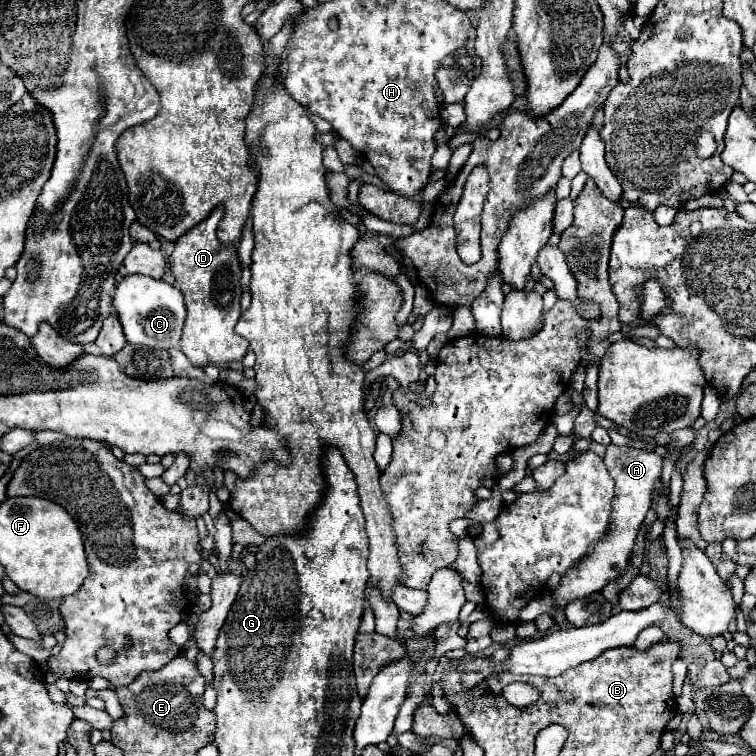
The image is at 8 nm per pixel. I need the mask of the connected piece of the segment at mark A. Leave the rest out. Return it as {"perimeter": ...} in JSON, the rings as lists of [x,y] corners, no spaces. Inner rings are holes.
{"perimeter":[[[609,444],[603,456],[603,462],[609,470],[609,474],[615,480],[615,498],[613,498],[613,510],[611,510],[611,524],[609,524],[609,532],[603,540],[599,540],[591,552],[587,554],[587,558],[573,568],[571,572],[567,572],[561,578],[561,584],[557,590],[553,590],[553,598],[557,606],[569,604],[577,598],[585,598],[593,592],[599,592],[607,582],[615,580],[617,576],[621,576],[625,572],[625,566],[629,562],[629,554],[633,550],[639,526],[645,520],[645,514],[651,506],[651,496],[653,496],[653,486],[661,476],[661,466],[663,460],[661,456],[657,456],[651,450],[639,450],[633,446],[615,446]]]}

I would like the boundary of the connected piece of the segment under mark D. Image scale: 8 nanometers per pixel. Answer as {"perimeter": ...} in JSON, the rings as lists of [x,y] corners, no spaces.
{"perimeter":[[[215,208],[211,216],[199,222],[195,228],[185,232],[169,256],[171,270],[179,284],[179,290],[185,296],[187,320],[181,336],[181,350],[193,366],[227,366],[233,360],[243,360],[249,342],[235,334],[235,324],[241,316],[241,266],[237,260],[235,246],[221,246],[215,230],[223,216],[223,208]]]}

